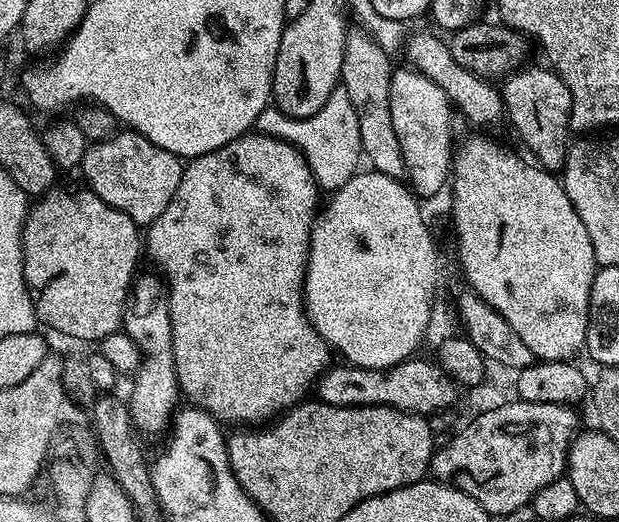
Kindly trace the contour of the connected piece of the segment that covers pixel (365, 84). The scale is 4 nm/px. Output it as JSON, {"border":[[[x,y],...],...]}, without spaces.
{"border":[[[351,29],[344,44],[344,64],[340,85],[346,89],[352,99],[352,108],[356,108],[356,120],[360,120],[360,144],[367,163],[371,162],[377,173],[397,178],[406,177],[404,152],[400,152],[400,140],[396,140],[396,131],[392,129],[392,108],[390,107],[390,76],[392,65],[386,50],[366,30]]]}

